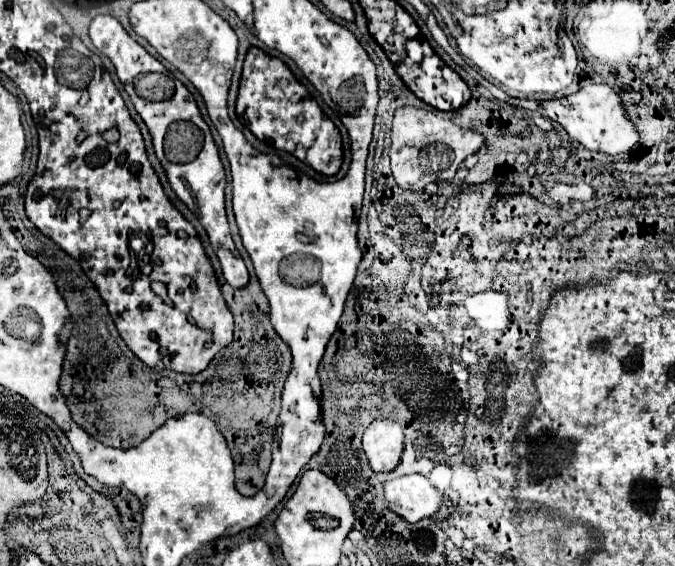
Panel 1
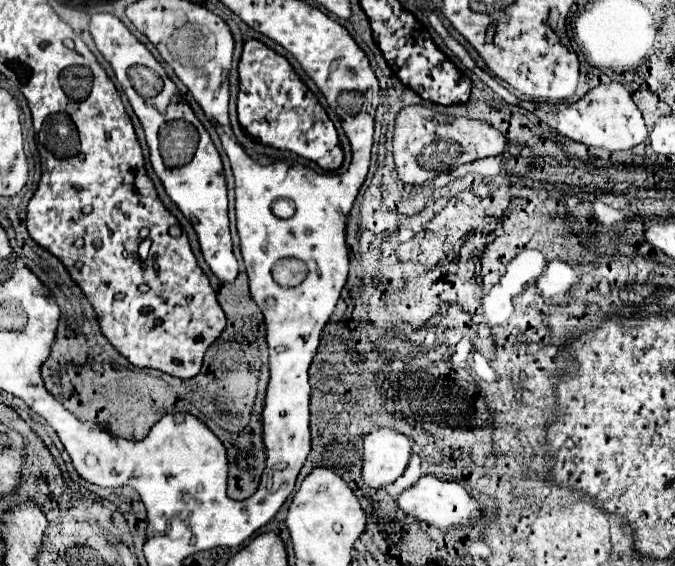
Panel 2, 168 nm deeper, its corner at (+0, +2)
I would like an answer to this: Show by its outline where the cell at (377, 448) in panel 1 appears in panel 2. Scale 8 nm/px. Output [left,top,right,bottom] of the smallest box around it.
[362,428,410,488]

